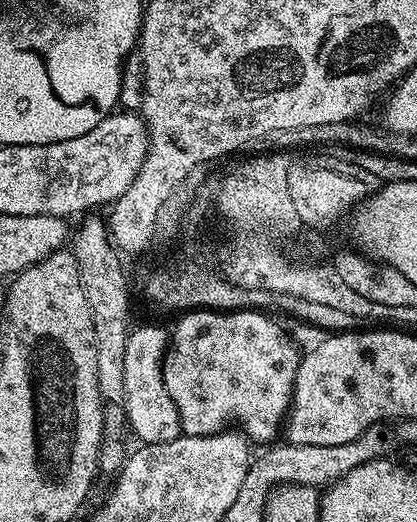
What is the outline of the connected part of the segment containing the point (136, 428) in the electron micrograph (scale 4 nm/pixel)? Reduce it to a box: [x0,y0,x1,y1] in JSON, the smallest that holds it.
[122,326,181,444]

